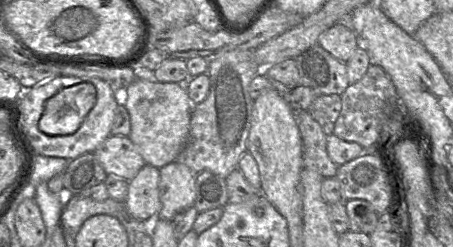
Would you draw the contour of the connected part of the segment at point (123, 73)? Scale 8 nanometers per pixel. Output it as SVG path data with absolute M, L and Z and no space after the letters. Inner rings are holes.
M129 64L123 67L71 67L60 66L60 75L74 77L100 78L107 82L113 91L126 89L137 77Z

